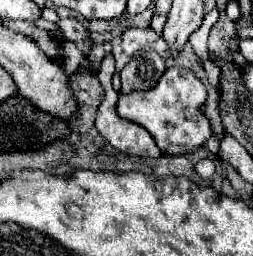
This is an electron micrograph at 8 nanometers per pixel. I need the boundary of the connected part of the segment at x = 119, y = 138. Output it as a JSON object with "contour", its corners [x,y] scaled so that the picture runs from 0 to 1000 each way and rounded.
{"contour":[[[427,207],[387,277],[387,309],[411,340],[411,395],[395,402],[387,449],[379,449],[387,520],[443,574],[458,574],[506,605],[545,605],[545,613],[585,613],[585,621],[640,613],[632,574],[617,566],[609,535],[569,496],[553,496],[522,473],[498,473],[458,441],[466,363],[443,340],[443,293],[451,293],[451,223]]]}

